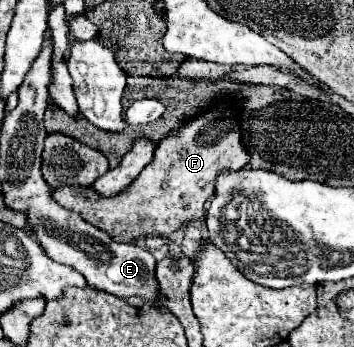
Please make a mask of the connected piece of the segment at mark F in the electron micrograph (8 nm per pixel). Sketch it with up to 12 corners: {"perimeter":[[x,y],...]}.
{"perimeter":[[238,112],[164,138],[122,194],[62,186],[54,200],[116,242],[204,216],[220,172],[248,164]]}

